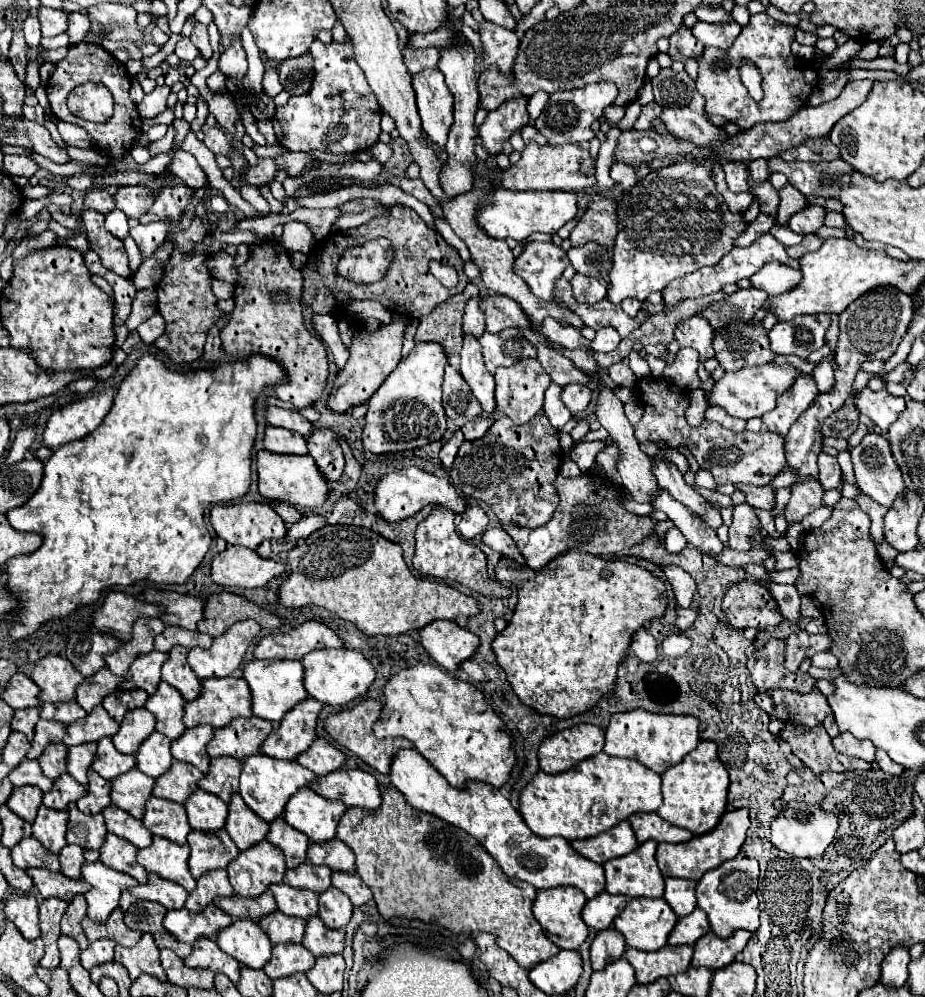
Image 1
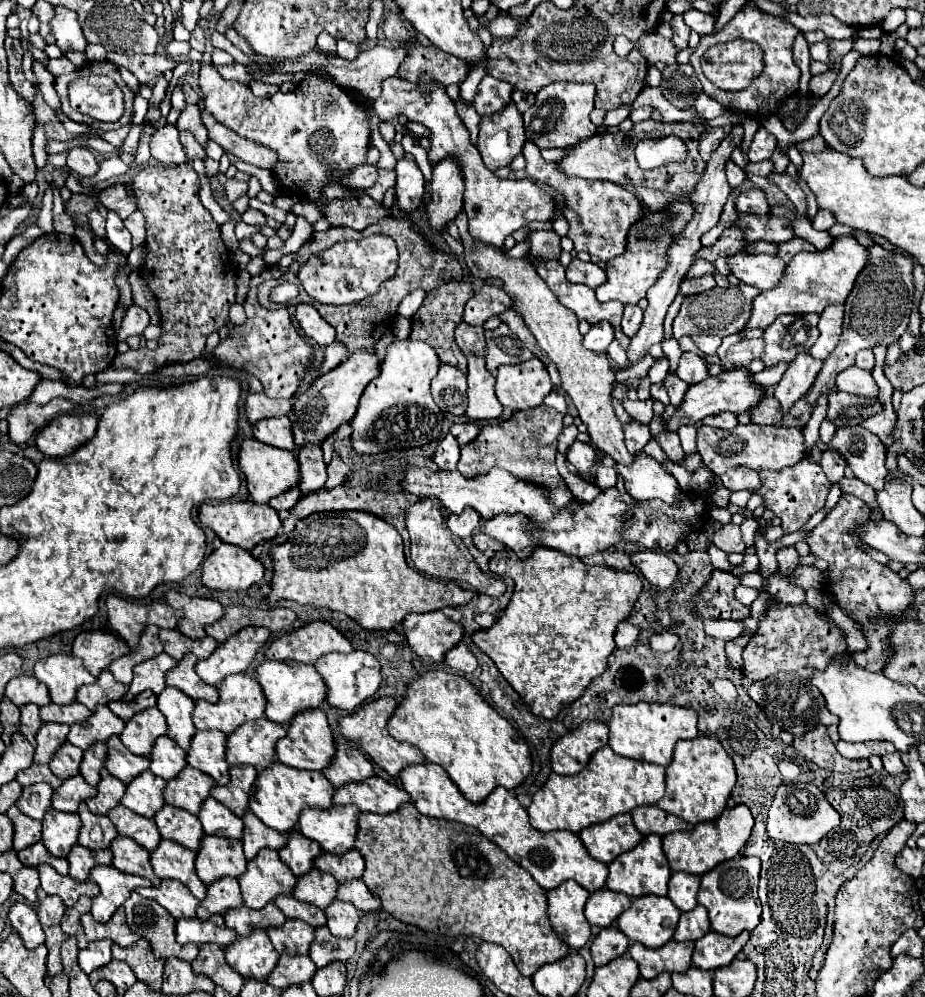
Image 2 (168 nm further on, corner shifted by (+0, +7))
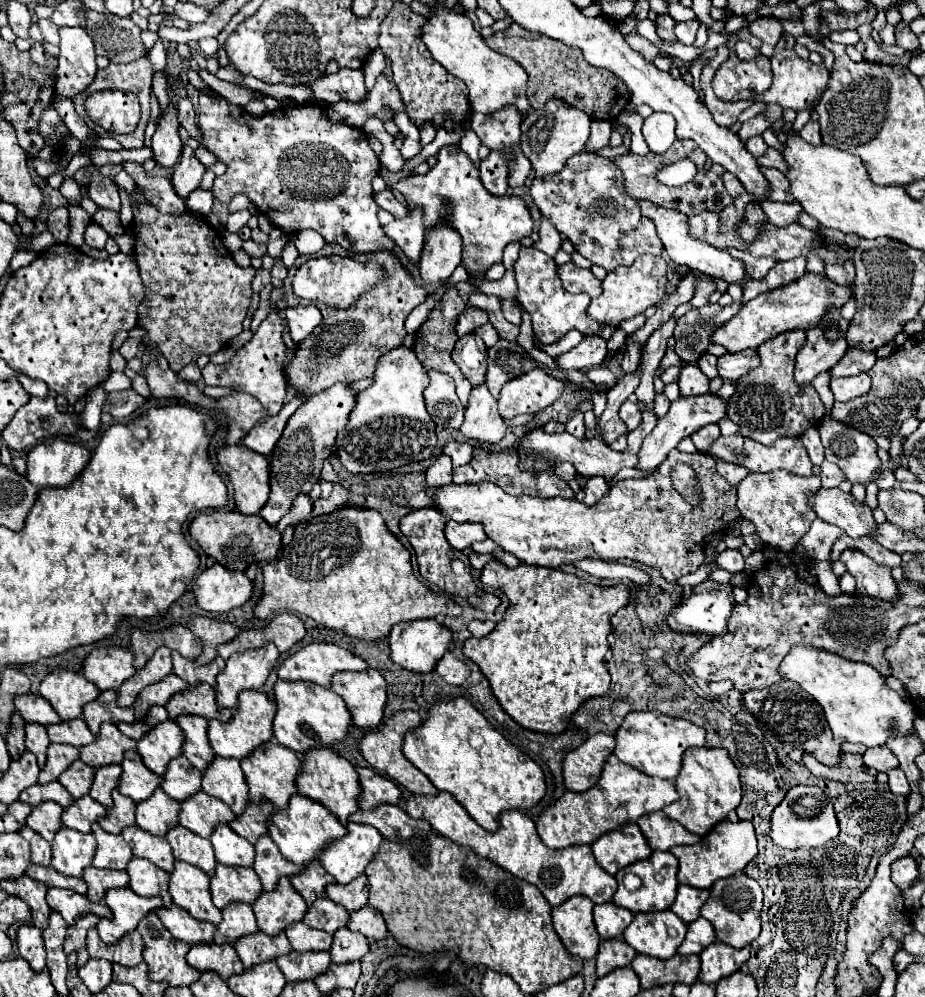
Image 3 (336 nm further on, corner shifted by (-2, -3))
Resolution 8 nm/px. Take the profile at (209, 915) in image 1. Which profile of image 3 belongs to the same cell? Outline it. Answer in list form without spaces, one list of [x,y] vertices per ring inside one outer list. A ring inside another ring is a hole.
[[[192,944],[186,960],[198,970],[216,970],[224,980],[244,972],[240,958],[230,944]]]

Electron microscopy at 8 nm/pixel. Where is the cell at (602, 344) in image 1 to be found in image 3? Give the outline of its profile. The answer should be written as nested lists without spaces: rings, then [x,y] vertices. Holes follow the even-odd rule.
[[[586,336],[576,348],[558,356],[556,362],[566,370],[588,370],[602,366],[608,358],[608,346],[602,336]]]

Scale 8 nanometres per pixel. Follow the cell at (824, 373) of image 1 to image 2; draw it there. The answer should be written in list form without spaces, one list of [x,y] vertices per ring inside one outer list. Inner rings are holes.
[[[830,304],[820,314],[820,338],[810,348],[810,354],[818,360],[826,360],[838,344],[842,334],[842,320],[844,320],[844,304]]]

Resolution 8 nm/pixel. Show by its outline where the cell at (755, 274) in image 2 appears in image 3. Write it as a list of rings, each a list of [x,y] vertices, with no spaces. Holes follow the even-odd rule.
[[[642,200],[640,202],[640,210],[644,216],[648,216],[654,226],[656,226],[656,232],[658,232],[658,238],[662,240],[668,256],[676,262],[676,264],[684,264],[688,268],[696,268],[704,274],[710,274],[710,276],[716,276],[716,278],[722,278],[726,280],[728,284],[736,284],[736,286],[742,286],[744,280],[748,280],[748,272],[744,272],[744,264],[740,264],[740,260],[736,260],[734,256],[730,256],[726,250],[718,250],[710,244],[704,244],[700,240],[694,240],[688,236],[688,224],[686,224],[686,216],[682,212],[674,212],[674,210],[668,210],[668,208],[660,208],[652,202],[646,202]]]

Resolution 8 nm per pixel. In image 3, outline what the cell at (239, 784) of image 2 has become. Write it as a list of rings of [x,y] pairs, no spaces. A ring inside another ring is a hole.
[[[266,800],[262,804],[252,804],[250,802],[244,808],[244,812],[240,816],[236,816],[236,820],[232,820],[232,830],[254,844],[258,840],[258,836],[268,832],[266,830],[266,820],[272,816],[272,812],[274,812],[274,808]]]

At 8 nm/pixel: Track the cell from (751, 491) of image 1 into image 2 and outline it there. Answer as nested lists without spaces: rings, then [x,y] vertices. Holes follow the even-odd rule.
[[[738,466],[738,468],[730,468],[728,472],[724,472],[720,476],[722,484],[730,490],[730,492],[736,492],[736,490],[758,490],[760,486],[760,478],[758,478],[758,472],[750,470],[750,468],[744,468],[744,466]]]

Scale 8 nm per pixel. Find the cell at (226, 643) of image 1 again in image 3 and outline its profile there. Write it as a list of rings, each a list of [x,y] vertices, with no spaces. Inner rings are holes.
[[[266,644],[264,648],[236,652],[236,656],[230,656],[226,660],[226,668],[216,678],[216,702],[224,708],[232,708],[238,692],[258,690],[266,682],[278,656],[280,652],[276,644]]]

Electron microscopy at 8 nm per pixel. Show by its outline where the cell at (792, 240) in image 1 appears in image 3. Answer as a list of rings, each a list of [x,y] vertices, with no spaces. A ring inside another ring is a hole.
[[[764,200],[764,204],[760,204],[760,208],[764,210],[768,222],[774,224],[774,226],[788,226],[788,224],[796,222],[798,214],[802,212],[802,206],[798,202],[792,202],[792,204],[784,202],[784,204],[780,204],[780,202]]]

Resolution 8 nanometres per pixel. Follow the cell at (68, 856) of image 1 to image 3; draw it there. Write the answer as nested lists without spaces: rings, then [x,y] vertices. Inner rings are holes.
[[[94,866],[84,870],[82,880],[88,886],[86,898],[90,902],[100,902],[108,888],[128,886],[128,874],[126,872],[108,872],[108,870],[100,870],[100,868],[94,868]]]

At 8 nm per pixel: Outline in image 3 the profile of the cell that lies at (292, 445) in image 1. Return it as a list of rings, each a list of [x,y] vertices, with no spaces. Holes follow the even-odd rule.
[[[284,408],[280,414],[272,416],[272,420],[266,420],[266,422],[258,424],[256,428],[252,428],[252,430],[244,436],[242,444],[248,446],[250,450],[258,452],[258,454],[270,456],[270,454],[272,454],[272,448],[276,446],[276,442],[278,442],[280,436],[282,436],[282,430],[284,430],[284,426],[286,426],[286,420],[288,420],[288,416],[286,416],[286,408]]]

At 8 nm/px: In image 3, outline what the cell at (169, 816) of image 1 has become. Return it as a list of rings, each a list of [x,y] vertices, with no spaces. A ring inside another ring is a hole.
[[[184,826],[172,828],[172,832],[168,832],[166,840],[170,842],[176,860],[198,866],[206,874],[214,874],[216,858],[214,858],[210,840],[204,840],[204,838],[196,836],[194,832],[188,832],[188,828],[184,828]]]

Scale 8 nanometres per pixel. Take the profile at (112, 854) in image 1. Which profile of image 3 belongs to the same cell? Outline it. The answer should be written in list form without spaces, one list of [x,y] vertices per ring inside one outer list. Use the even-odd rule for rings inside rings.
[[[132,858],[126,868],[130,882],[128,888],[134,890],[138,896],[160,896],[164,906],[172,906],[172,898],[168,894],[168,878],[170,874],[156,868],[150,860]]]

